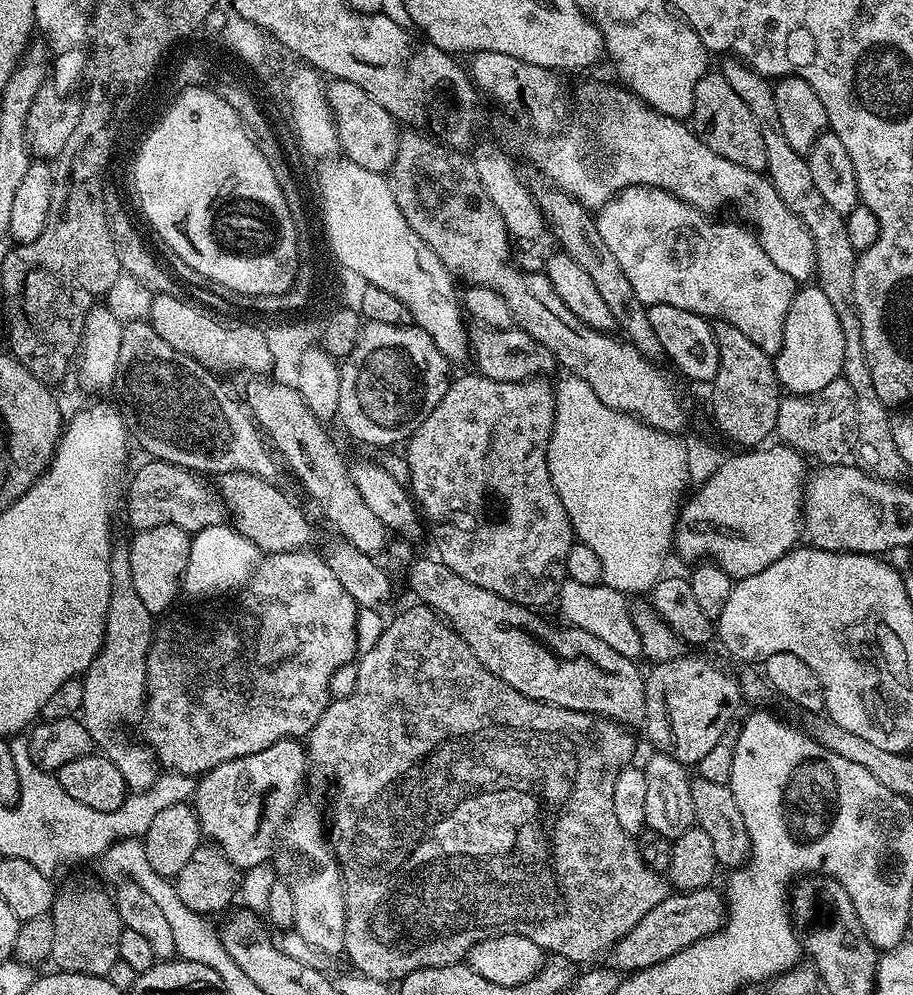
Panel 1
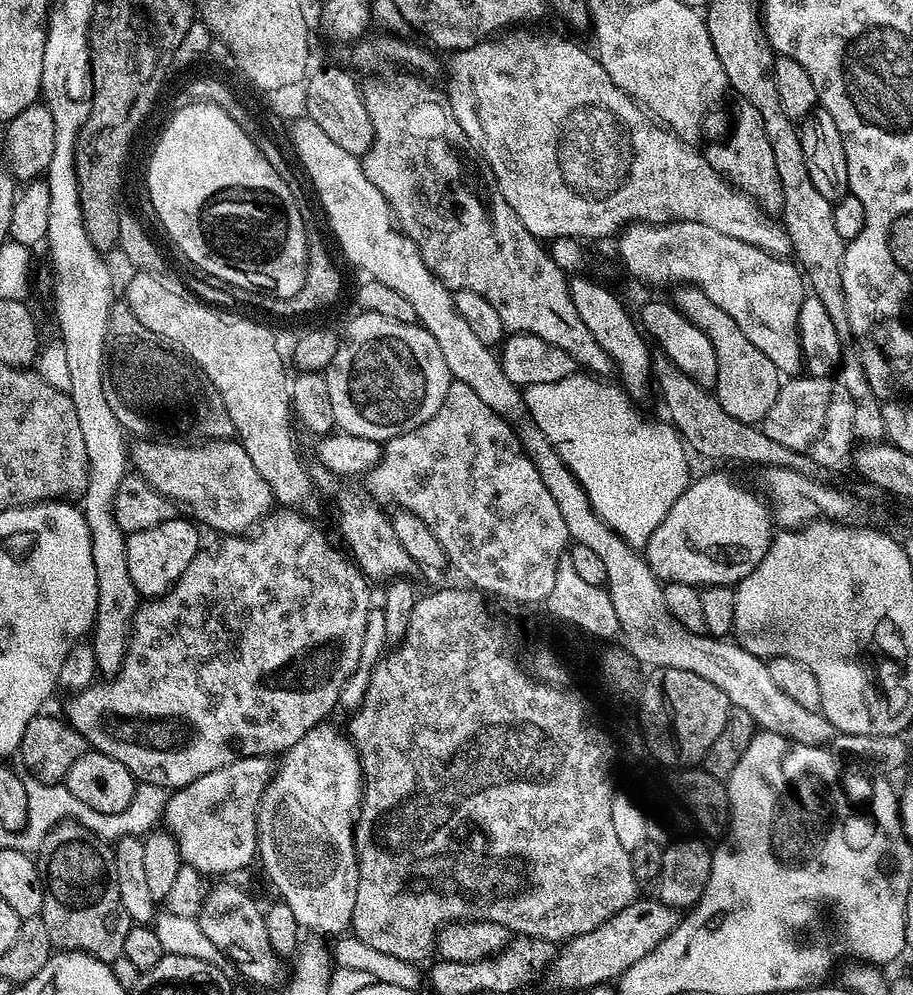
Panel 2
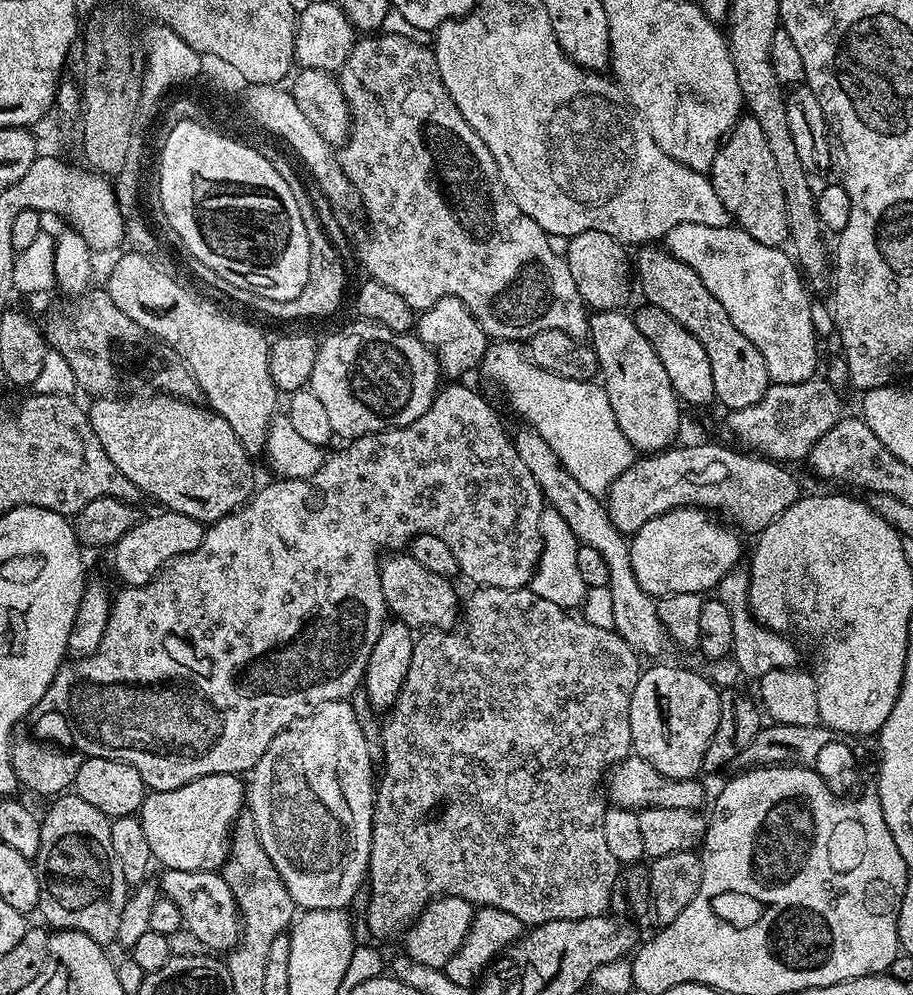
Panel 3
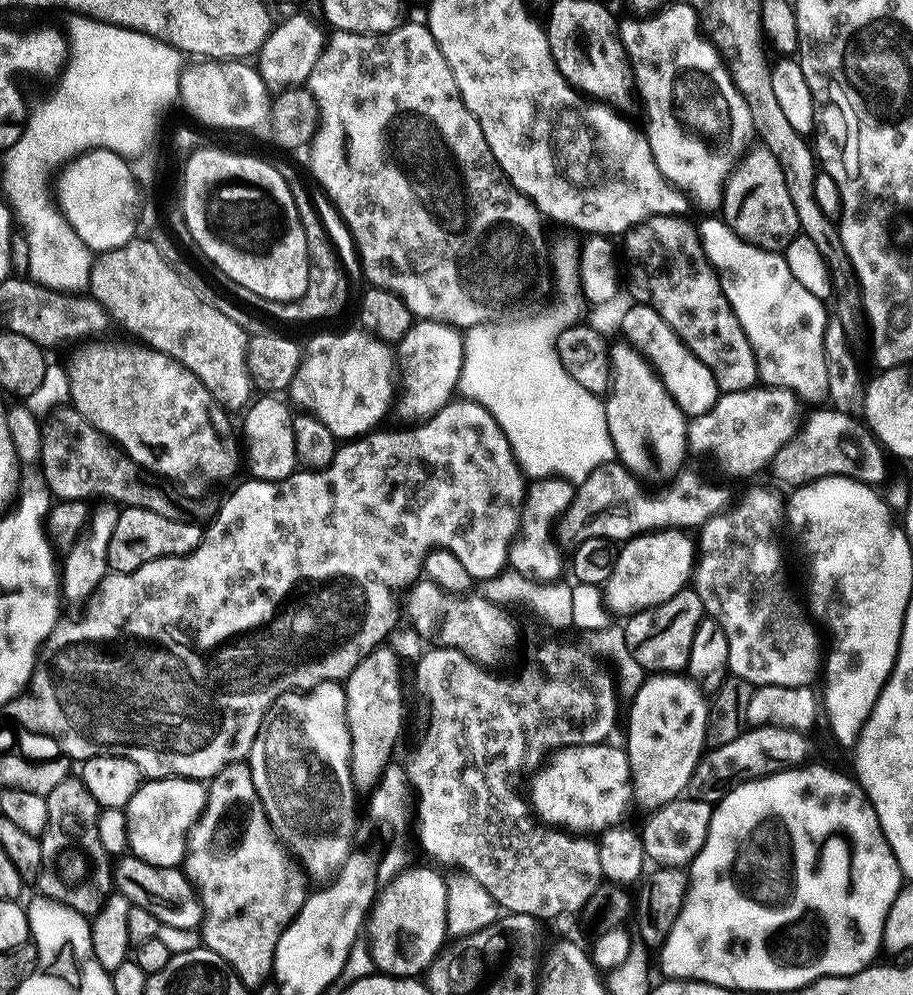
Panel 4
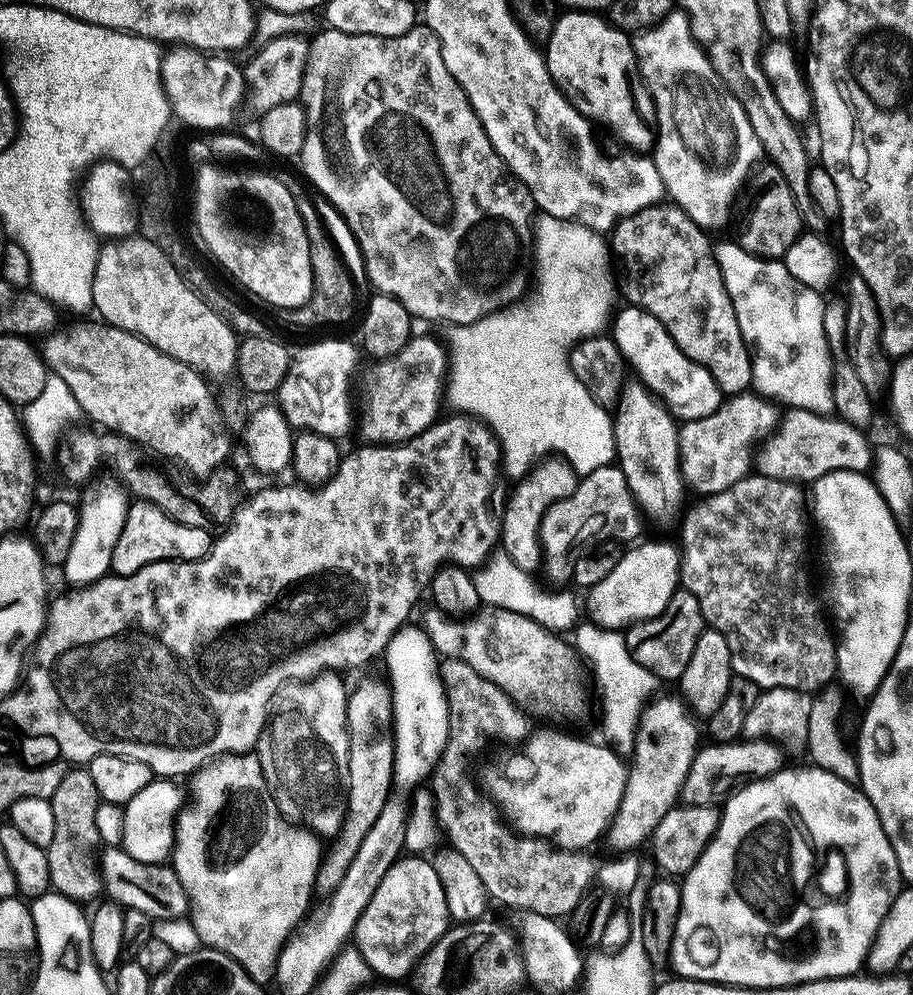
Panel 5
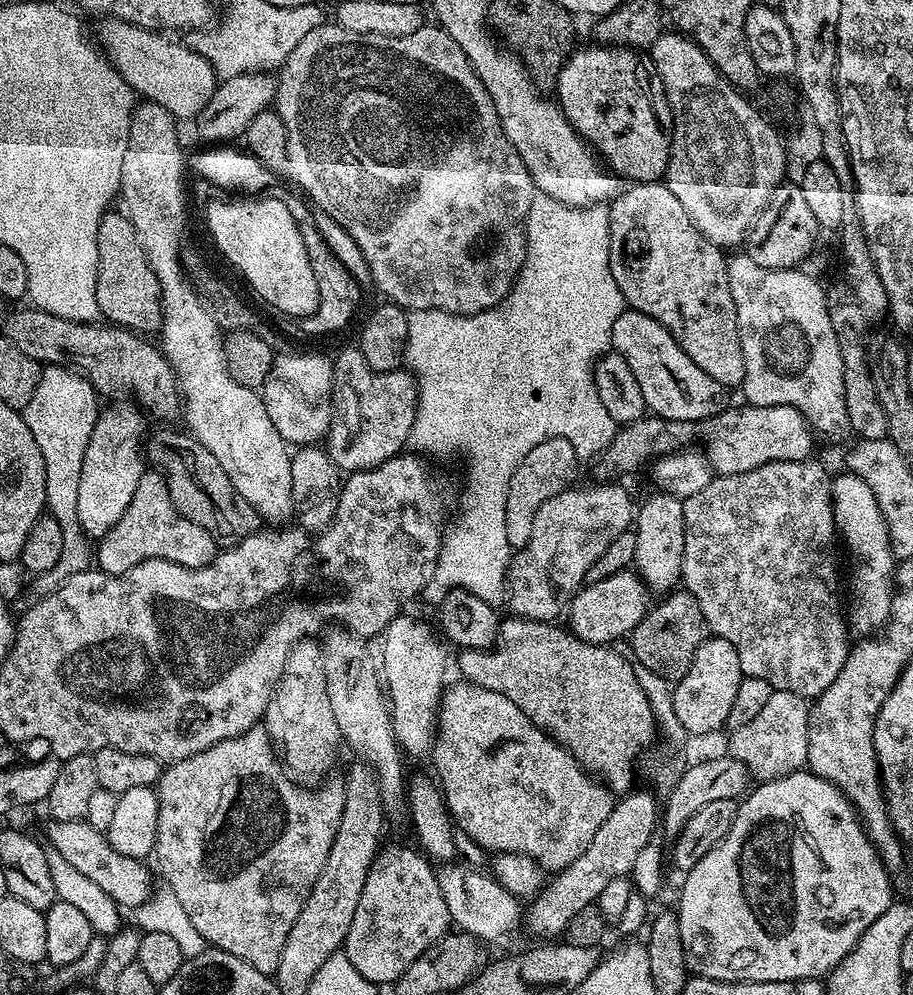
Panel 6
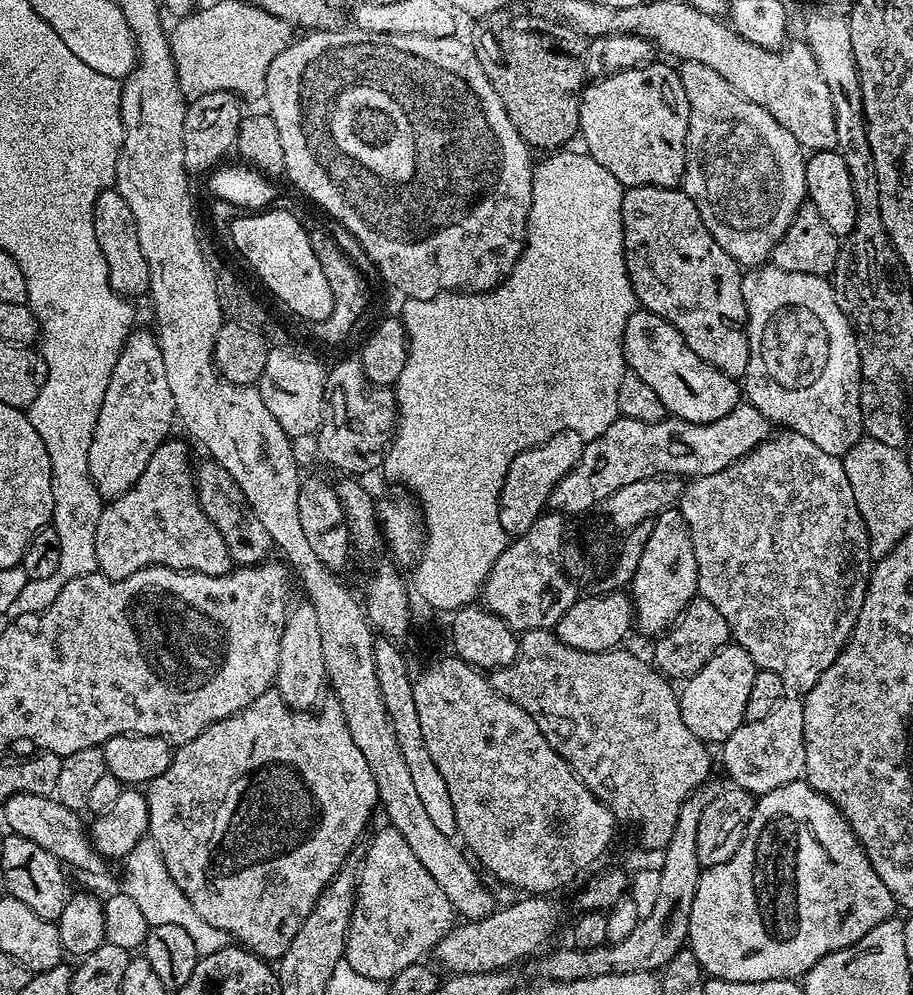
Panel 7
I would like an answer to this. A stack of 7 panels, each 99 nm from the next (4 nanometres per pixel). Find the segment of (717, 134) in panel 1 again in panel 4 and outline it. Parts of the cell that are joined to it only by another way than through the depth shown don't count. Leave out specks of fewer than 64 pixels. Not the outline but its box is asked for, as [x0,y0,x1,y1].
[724,146,801,253]

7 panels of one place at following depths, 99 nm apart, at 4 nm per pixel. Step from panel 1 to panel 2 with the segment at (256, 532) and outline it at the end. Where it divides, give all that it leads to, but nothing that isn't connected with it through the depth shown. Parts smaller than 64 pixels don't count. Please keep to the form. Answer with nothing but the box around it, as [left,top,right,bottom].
[131,438,273,534]

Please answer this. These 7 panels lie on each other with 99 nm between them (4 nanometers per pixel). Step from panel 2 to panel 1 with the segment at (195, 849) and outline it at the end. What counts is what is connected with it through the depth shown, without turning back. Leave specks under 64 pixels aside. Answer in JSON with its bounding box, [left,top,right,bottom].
[194,739,310,870]

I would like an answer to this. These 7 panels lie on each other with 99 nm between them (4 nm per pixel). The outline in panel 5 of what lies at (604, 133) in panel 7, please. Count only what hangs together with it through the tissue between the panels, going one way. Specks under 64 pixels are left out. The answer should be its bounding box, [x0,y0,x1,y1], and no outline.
[546,10,656,154]

